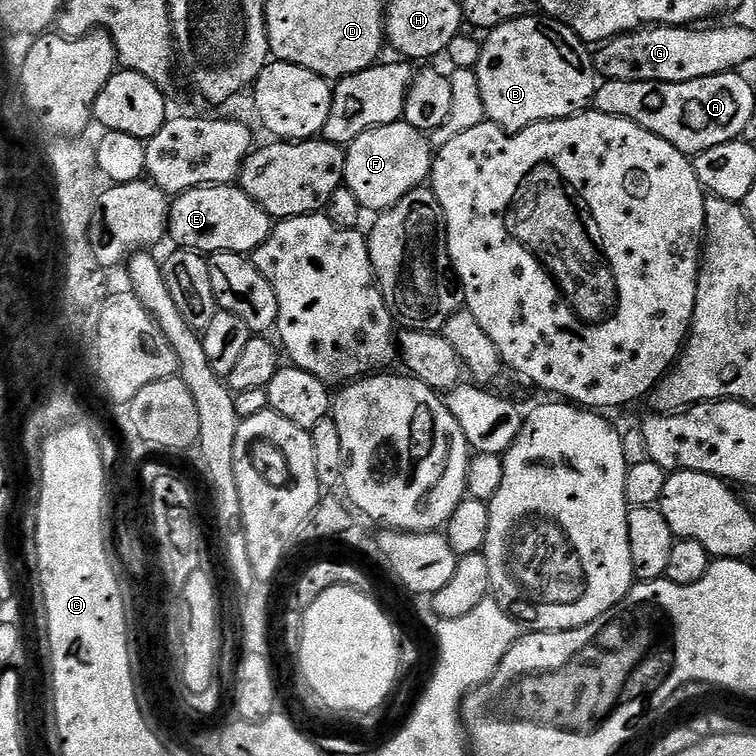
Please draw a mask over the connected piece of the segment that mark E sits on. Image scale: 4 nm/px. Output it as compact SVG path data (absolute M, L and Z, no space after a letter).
M219 184L205 188L191 188L175 197L168 209L168 231L173 245L189 252L211 254L213 252L255 252L266 238L270 238L272 217L262 210L252 198L238 186Z

